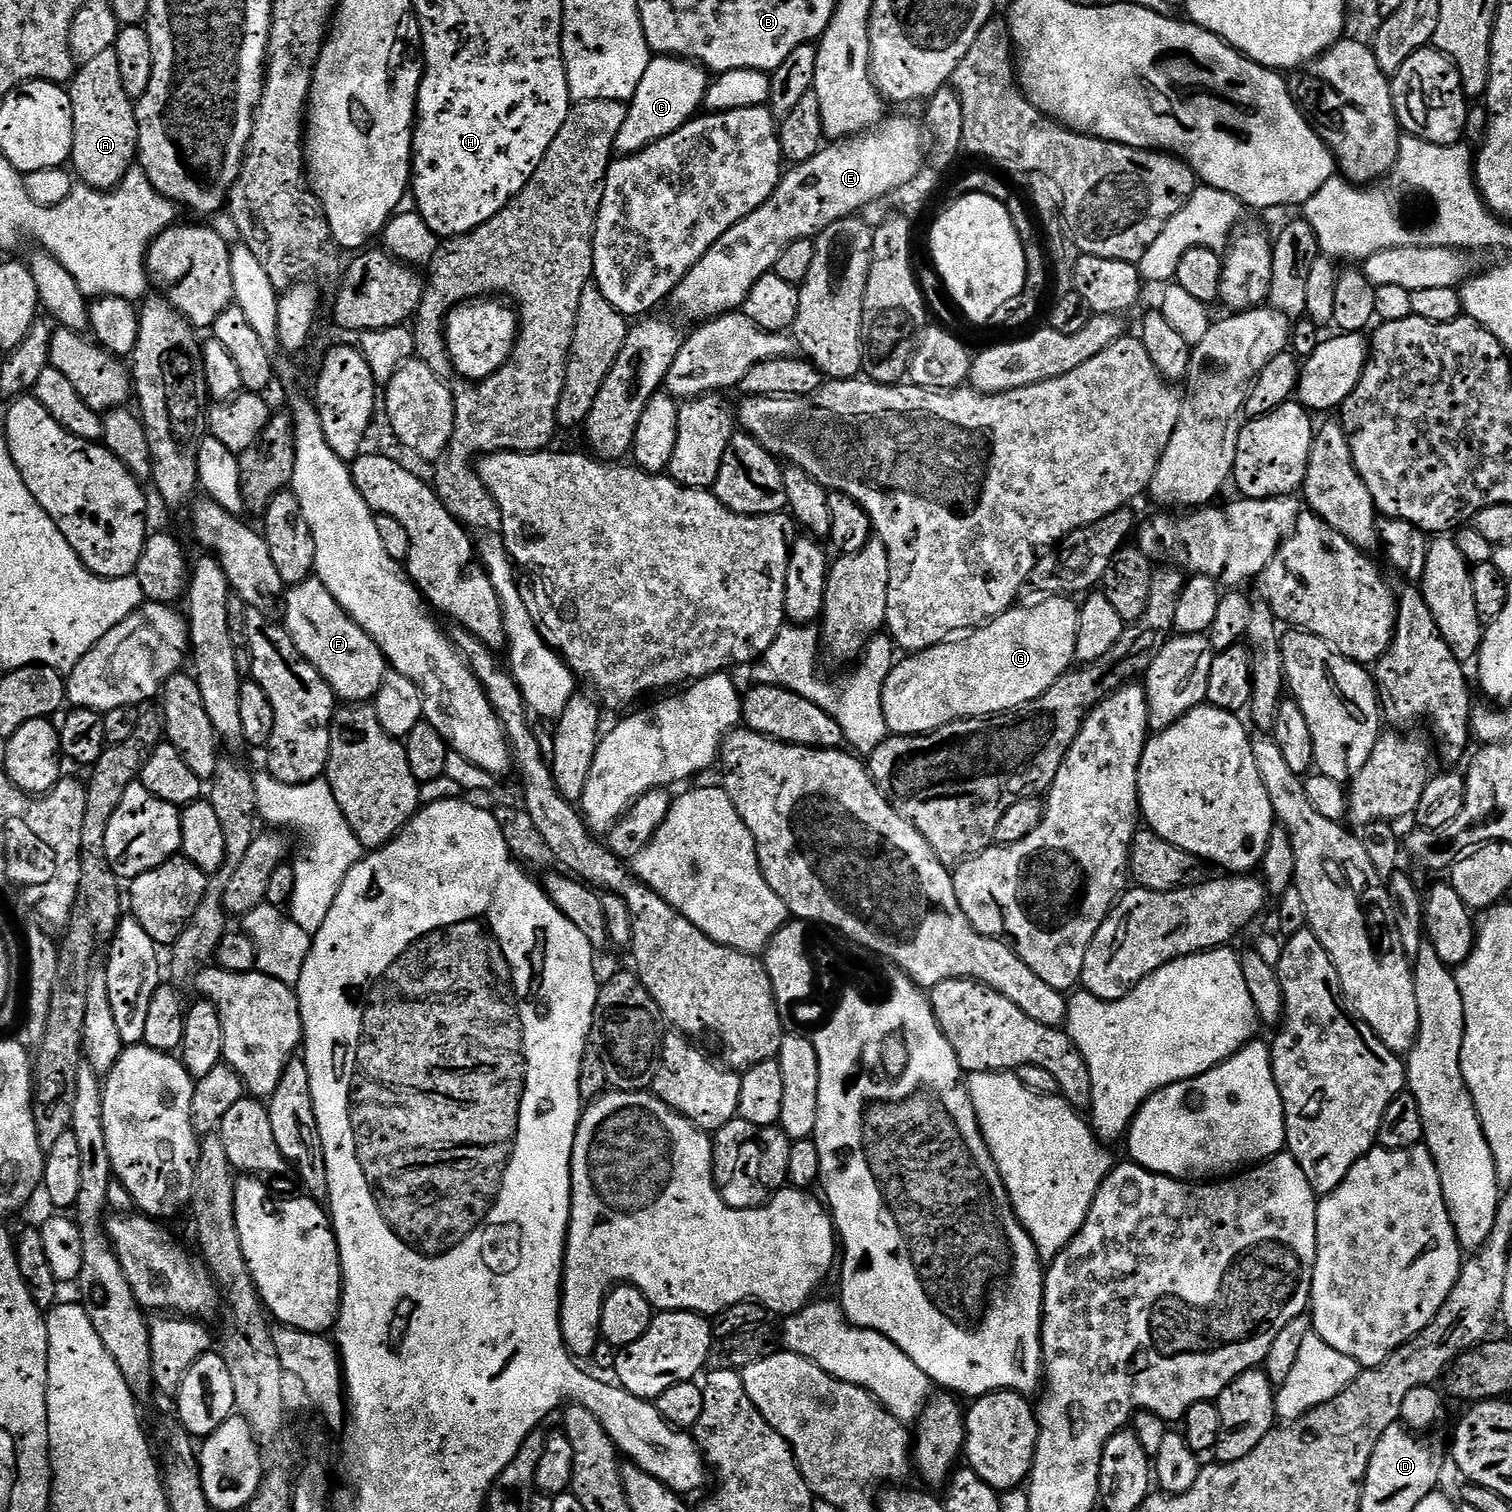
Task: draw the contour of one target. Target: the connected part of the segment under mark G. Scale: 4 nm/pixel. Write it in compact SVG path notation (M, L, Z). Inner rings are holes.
M1071 597L1041 600L1032 608L1014 606L966 637L897 661L883 687L889 731L900 736L924 735L954 721L1015 711L1045 693L1075 661L1080 610Z

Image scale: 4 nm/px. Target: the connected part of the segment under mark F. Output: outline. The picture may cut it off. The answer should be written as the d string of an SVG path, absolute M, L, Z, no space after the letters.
M309 578L291 585L283 597L282 608L283 604L282 624L287 628L289 638L298 654L302 654L302 658L322 674L337 701L348 706L375 701L384 675L390 671L388 661L370 634L366 634L366 630L362 630L362 626L358 626L358 622L354 622L338 602L334 602L334 594L330 594L320 580Z

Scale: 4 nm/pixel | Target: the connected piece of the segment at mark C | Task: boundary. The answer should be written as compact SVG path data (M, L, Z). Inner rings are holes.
M653 55L646 66L646 74L642 74L642 82L638 82L638 90L634 90L632 99L628 104L626 123L622 130L618 130L615 151L620 156L633 156L635 152L641 152L646 146L653 144L655 140L666 138L674 134L683 124L687 124L704 108L704 99L710 83L710 76L695 60L683 60L681 56Z

